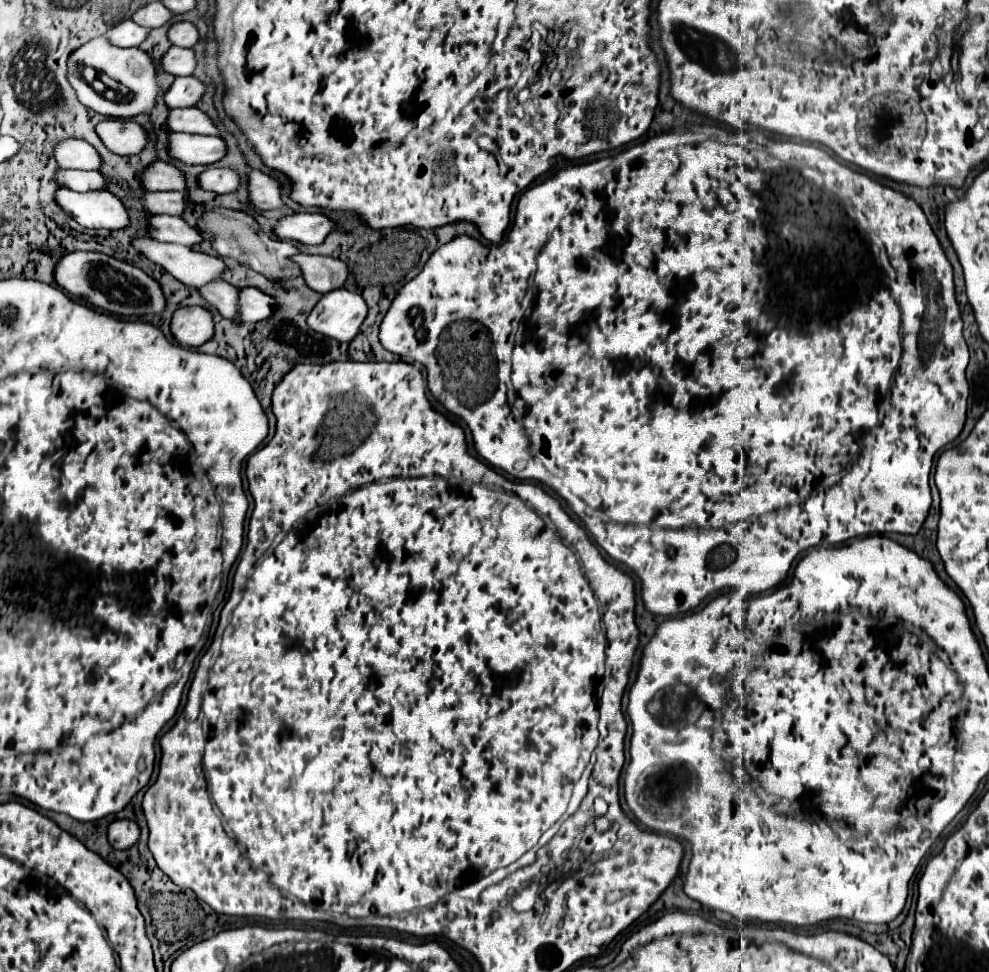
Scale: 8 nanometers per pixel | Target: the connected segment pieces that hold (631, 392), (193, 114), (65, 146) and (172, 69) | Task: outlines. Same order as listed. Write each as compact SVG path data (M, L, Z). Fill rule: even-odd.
M687 125L676 127L675 131L653 137L653 139L649 139L641 145L635 145L627 151L621 151L613 157L605 157L605 159L597 159L597 161L591 161L591 163L565 167L555 177L547 179L545 183L527 189L521 195L519 203L517 203L517 215L515 215L515 223L509 231L509 237L501 245L483 245L481 241L471 239L469 235L459 235L453 241L439 247L429 257L423 271L415 279L411 279L397 293L397 297L391 301L391 307L389 307L389 311L385 313L385 317L379 325L379 341L387 351L397 353L403 359L417 361L417 363L425 365L425 369L429 371L427 373L429 391L433 393L433 397L443 401L443 405L451 413L459 415L467 423L467 427L471 429L473 441L475 441L475 449L487 463L491 463L497 469L507 471L515 479L535 479L535 481L539 479L541 483L551 487L559 497L565 499L565 503L571 507L571 511L577 515L586 527L587 532L590 533L590 537L595 539L595 543L611 559L627 565L641 579L641 599L643 599L647 611L651 611L655 615L679 615L679 613L687 613L687 611L695 609L711 593L723 593L727 589L737 589L737 591L745 591L749 595L755 595L755 593L763 593L763 591L769 591L769 589L777 587L781 581L785 581L795 557L801 551L809 549L809 547L833 547L833 545L845 543L853 537L877 535L877 533L915 535L921 529L921 525L923 525L923 521L929 513L929 507L931 507L929 471L931 471L933 455L941 447L951 443L955 437L959 437L959 433L963 431L963 425L965 425L965 409L967 409L967 395L969 395L969 385L967 385L967 379L965 379L965 367L969 363L969 351L967 351L967 343L961 335L961 327L963 327L963 323L961 323L959 307L957 307L957 301L955 301L955 285L953 285L951 263L947 261L947 257L945 257L945 253L943 253L943 249L941 249L941 245L939 245L925 213L921 211L921 207L913 199L907 199L903 193L897 193L893 189L883 187L877 179L873 179L865 173L859 173L859 171L853 171L853 169L841 165L827 151L823 151L815 145L793 143L793 141L771 141L763 133L757 133L757 131L753 131L753 133L733 132L720 125ZM743 157L745 157L745 161L751 159L751 165L745 165ZM765 167L767 167L767 171L773 171L773 169L775 171L769 175L767 171L761 171ZM755 177L767 177L765 185L761 187L761 199L759 199L759 193L755 191ZM859 215L863 215L865 221L869 223L865 227L877 235L877 247L869 241L867 233L859 227L859 223L857 223ZM881 251L887 251L885 259L881 257ZM923 289L925 289L925 333L923 333ZM441 333L463 333L461 341L465 341L465 345L457 347L453 355L451 353L449 355L447 353L435 355L437 347L439 347ZM507 347L509 347L509 355L511 355L511 383L513 383L513 389L517 391L519 399L525 401L525 415L523 415L521 423L513 419L511 407L507 403L505 381L501 381L501 383L497 381L497 371L499 371L501 363L505 363ZM839 473L841 473L841 479L835 485L823 487L825 477L839 475Z
M197 107L169 109L169 115L165 119L165 127L169 131L185 131L185 133L197 133L197 135L217 135L217 129L211 123L211 119L203 111L199 111Z
M63 139L53 147L53 157L65 169L99 169L99 153L83 139Z
M171 47L163 57L161 57L161 69L169 75L191 75L195 69L195 55L191 49L183 47Z

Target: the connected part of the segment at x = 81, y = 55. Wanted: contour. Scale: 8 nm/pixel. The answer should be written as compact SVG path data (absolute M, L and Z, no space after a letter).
M103 37L91 39L67 61L67 81L73 85L77 99L105 115L105 117L133 117L147 113L155 105L157 79L151 57L141 49L121 49L105 41Z

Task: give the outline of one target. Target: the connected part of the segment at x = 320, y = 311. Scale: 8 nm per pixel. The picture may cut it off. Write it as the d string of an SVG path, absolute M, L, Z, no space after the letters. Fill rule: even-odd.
M333 289L325 293L307 317L307 325L331 339L349 343L359 333L359 327L367 315L367 305L359 293L347 289Z

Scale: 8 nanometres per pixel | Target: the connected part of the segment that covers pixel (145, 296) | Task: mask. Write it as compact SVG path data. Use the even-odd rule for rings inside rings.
M73 251L55 263L55 281L61 289L75 297L85 297L91 305L123 317L141 317L145 313L161 313L165 297L159 283L139 267L95 251Z

